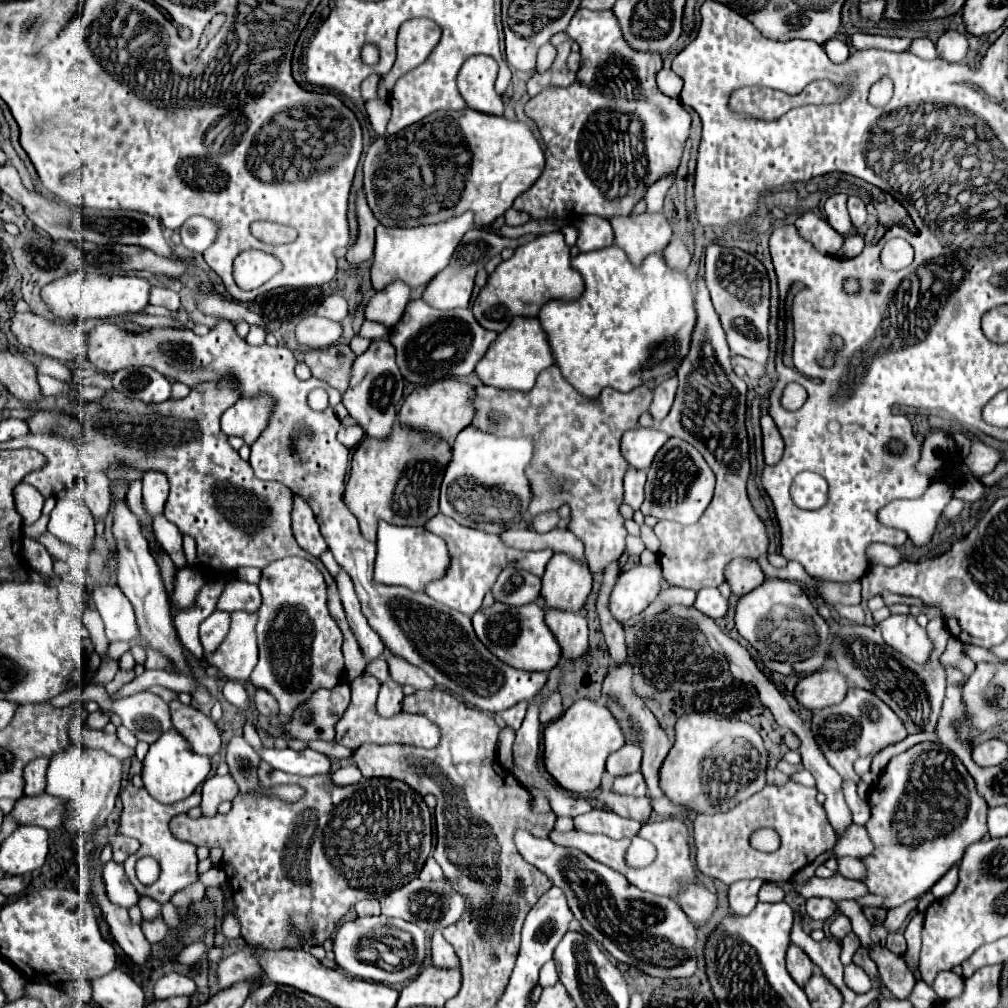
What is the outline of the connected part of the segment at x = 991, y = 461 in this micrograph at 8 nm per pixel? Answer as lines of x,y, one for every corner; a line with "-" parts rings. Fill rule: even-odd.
973,441
967,466
976,478
980,478
994,470
1002,460
1002,453
981,441

